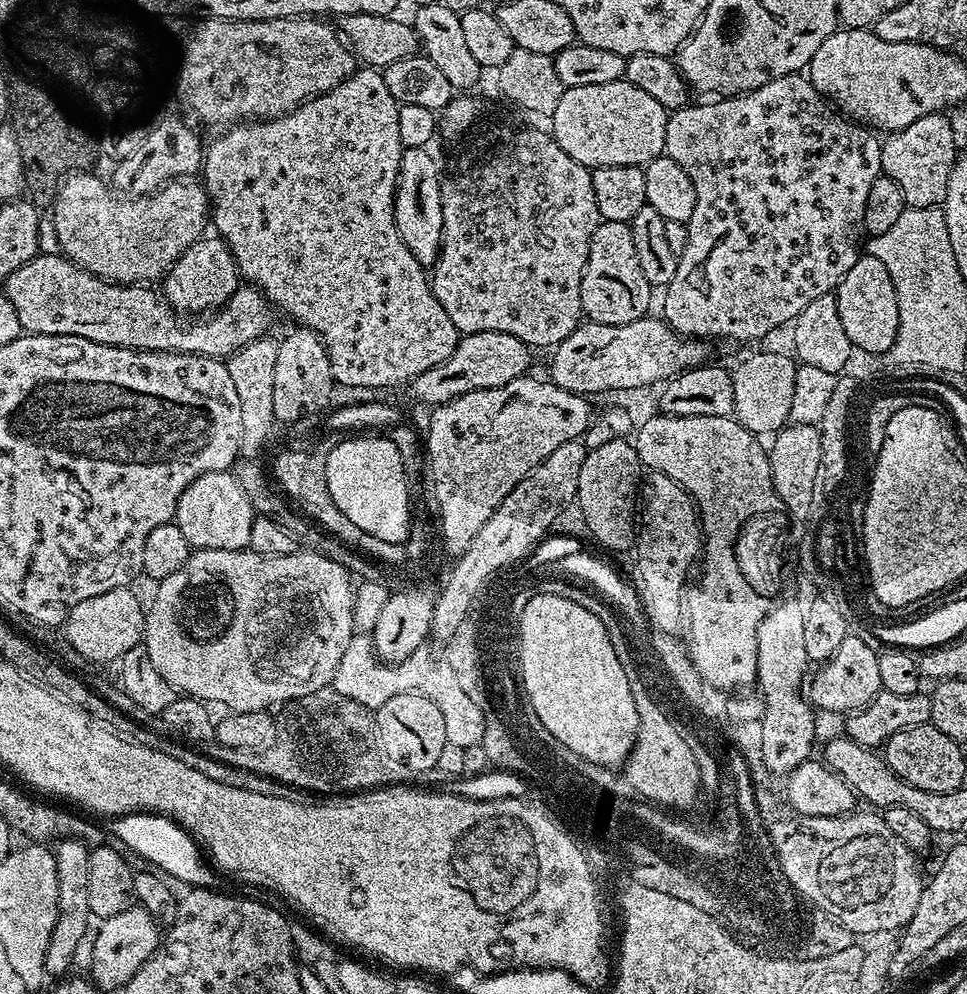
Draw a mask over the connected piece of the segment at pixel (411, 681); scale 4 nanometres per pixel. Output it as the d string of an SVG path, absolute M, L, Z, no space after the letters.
M360 634L353 635L350 646L346 646L346 654L342 654L342 662L334 665L334 687L338 694L346 694L346 698L354 698L354 702L362 702L362 706L373 710L381 708L390 698L403 692L417 692L420 696L430 698L434 706L444 700L466 698L467 692L460 692L460 684L455 682L456 676L452 676L452 672L448 672L448 668L444 668L444 664L428 651L427 647L423 647L400 664L386 664L378 659L371 639Z

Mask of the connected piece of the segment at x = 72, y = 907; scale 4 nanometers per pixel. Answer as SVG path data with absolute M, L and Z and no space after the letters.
M65 837L54 848L55 865L58 875L58 916L51 931L50 945L47 946L45 971L54 978L60 978L69 973L71 966L87 930L88 922L92 920L89 910L89 854L87 843L83 840Z

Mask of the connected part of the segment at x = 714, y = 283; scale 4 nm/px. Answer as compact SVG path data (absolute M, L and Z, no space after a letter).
M793 74L783 76L782 78L774 78L774 82L766 82L766 86L758 86L758 90L750 90L739 96L729 96L727 98L713 99L713 104L696 104L689 102L686 107L675 109L669 115L666 122L666 142L664 143L664 151L670 158L674 158L674 162L678 162L678 166L682 166L682 170L686 170L686 174L690 174L690 182L694 182L694 194L696 195L696 205L694 206L694 214L690 214L688 219L688 241L686 242L686 250L682 250L678 254L678 270L674 270L674 278L666 285L668 292L664 296L664 312L663 319L667 320L671 328L677 329L681 336L689 338L709 338L708 336L729 336L732 340L760 340L767 332L772 332L775 328L780 328L784 323L795 321L796 315L802 310L806 310L806 306L810 306L810 302L814 302L814 298L822 298L829 295L840 284L841 278L846 274L846 270L850 270L850 266L854 266L854 262L862 254L862 240L860 244L860 236L862 237L862 229L864 226L864 211L866 210L866 198L870 194L870 186L874 186L874 178L878 178L882 174L880 167L880 145L881 137L877 135L871 127L865 126L851 118L843 111L834 110L833 105L817 90L816 87L808 80L807 75Z

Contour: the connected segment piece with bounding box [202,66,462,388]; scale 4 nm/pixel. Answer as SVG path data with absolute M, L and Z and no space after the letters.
M367 66L357 67L350 78L346 78L329 92L322 92L297 106L285 116L275 116L273 120L241 122L221 131L211 145L207 145L202 165L202 183L208 193L210 205L210 224L215 235L228 243L236 263L236 271L251 287L256 288L272 305L277 313L285 312L301 328L308 328L320 336L329 356L335 383L341 388L392 388L395 384L407 385L418 374L426 374L432 366L446 362L454 354L461 333L450 322L450 314L442 310L442 302L434 298L429 273L406 250L406 242L398 234L394 222L394 198L396 179L400 173L400 163L404 147L398 138L398 110L394 94L386 87L383 71Z

